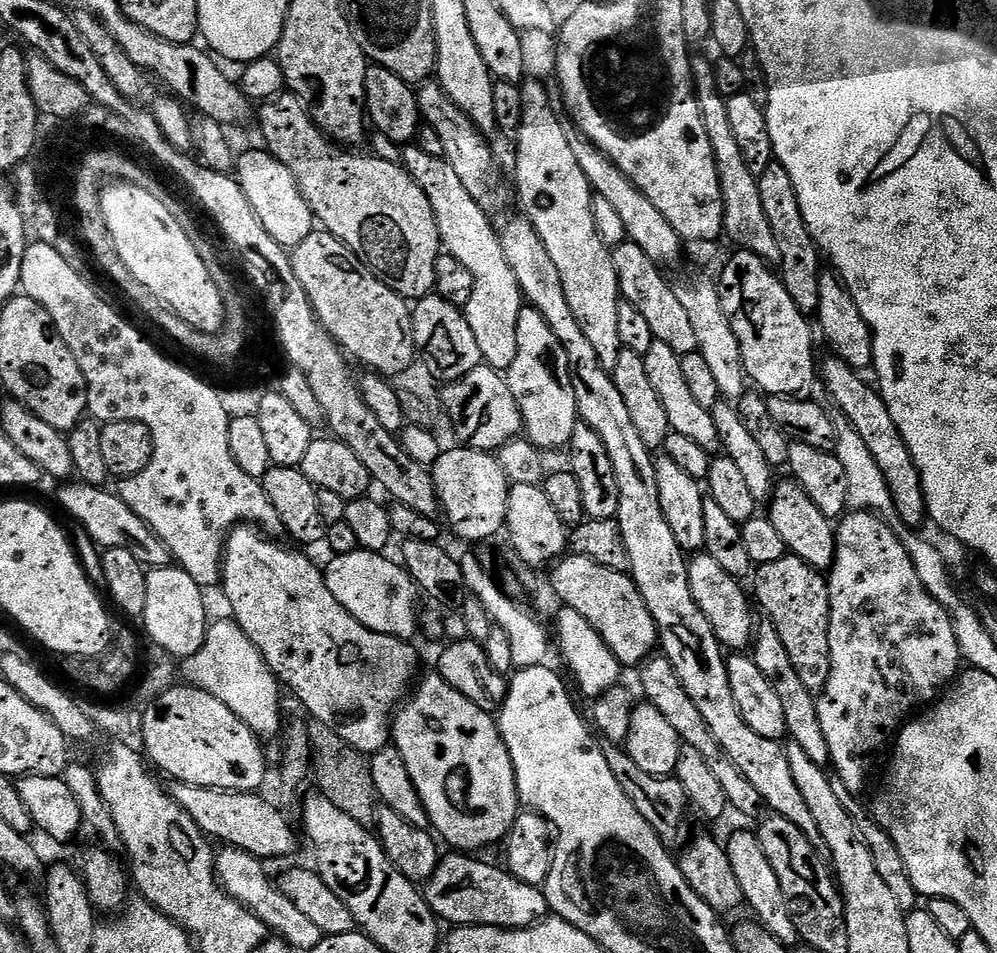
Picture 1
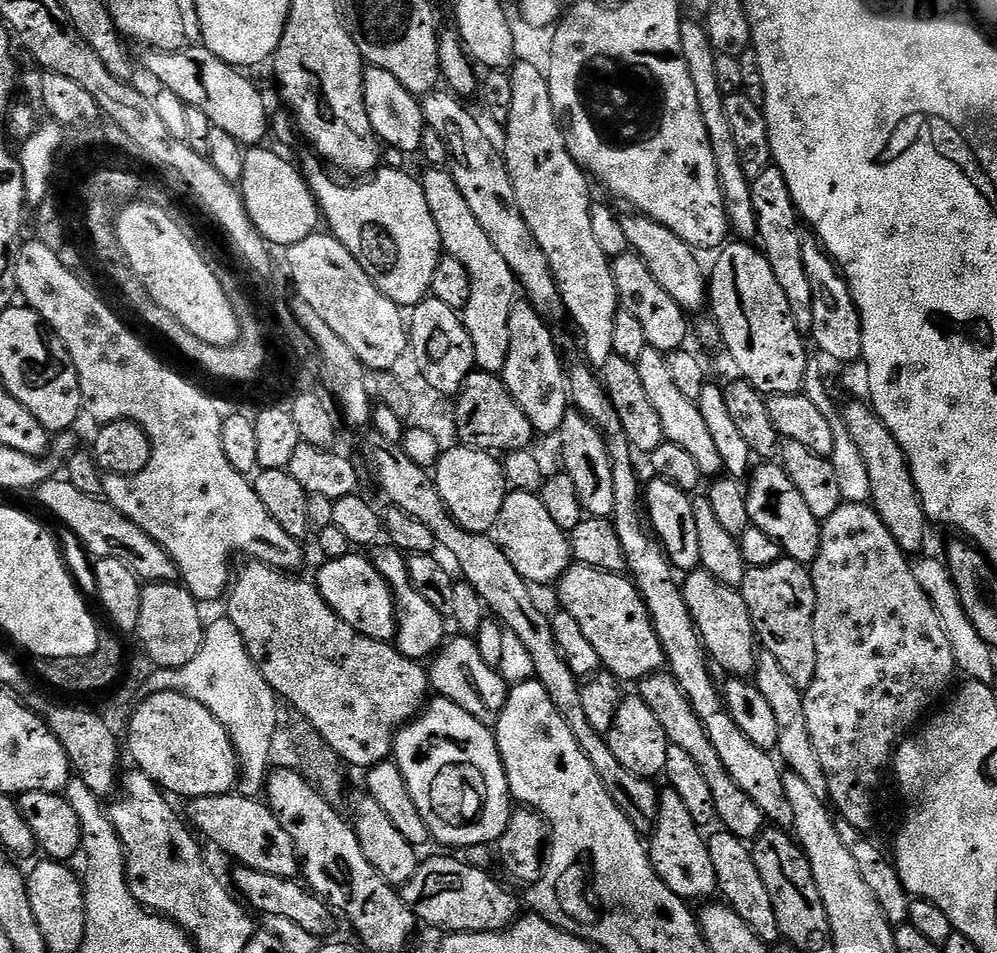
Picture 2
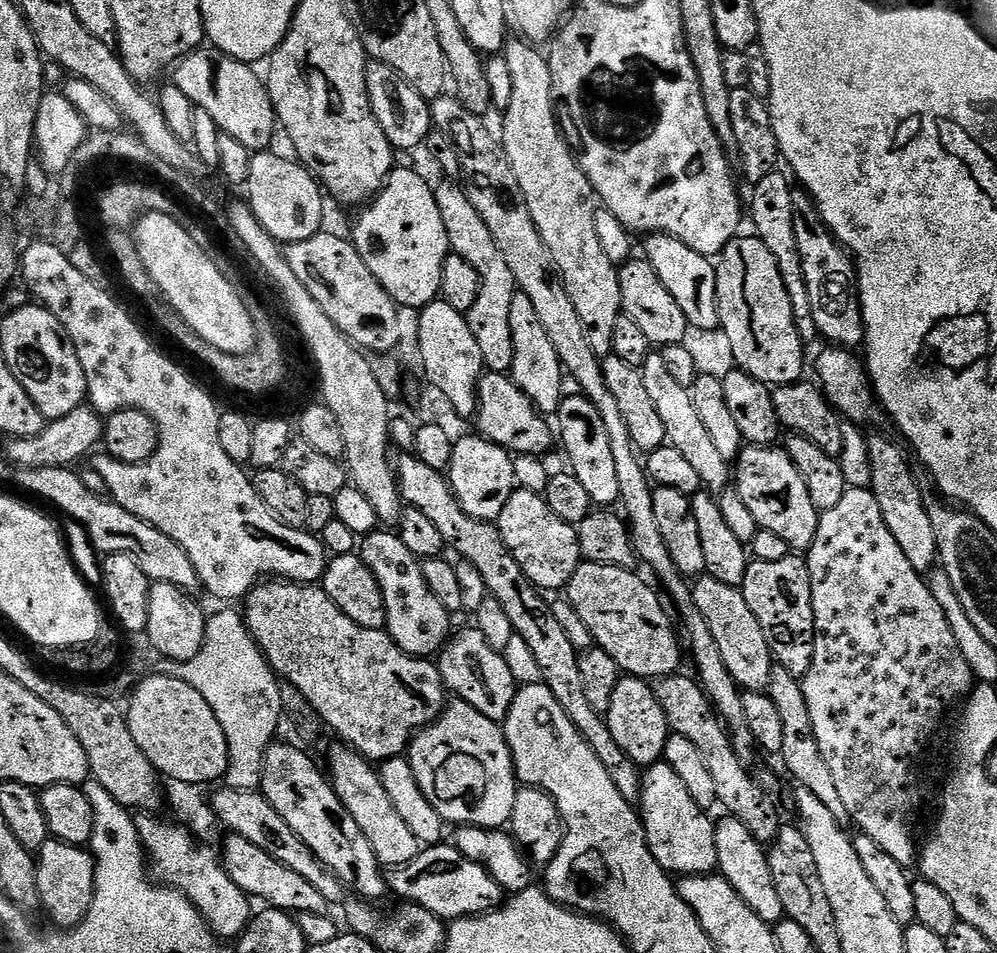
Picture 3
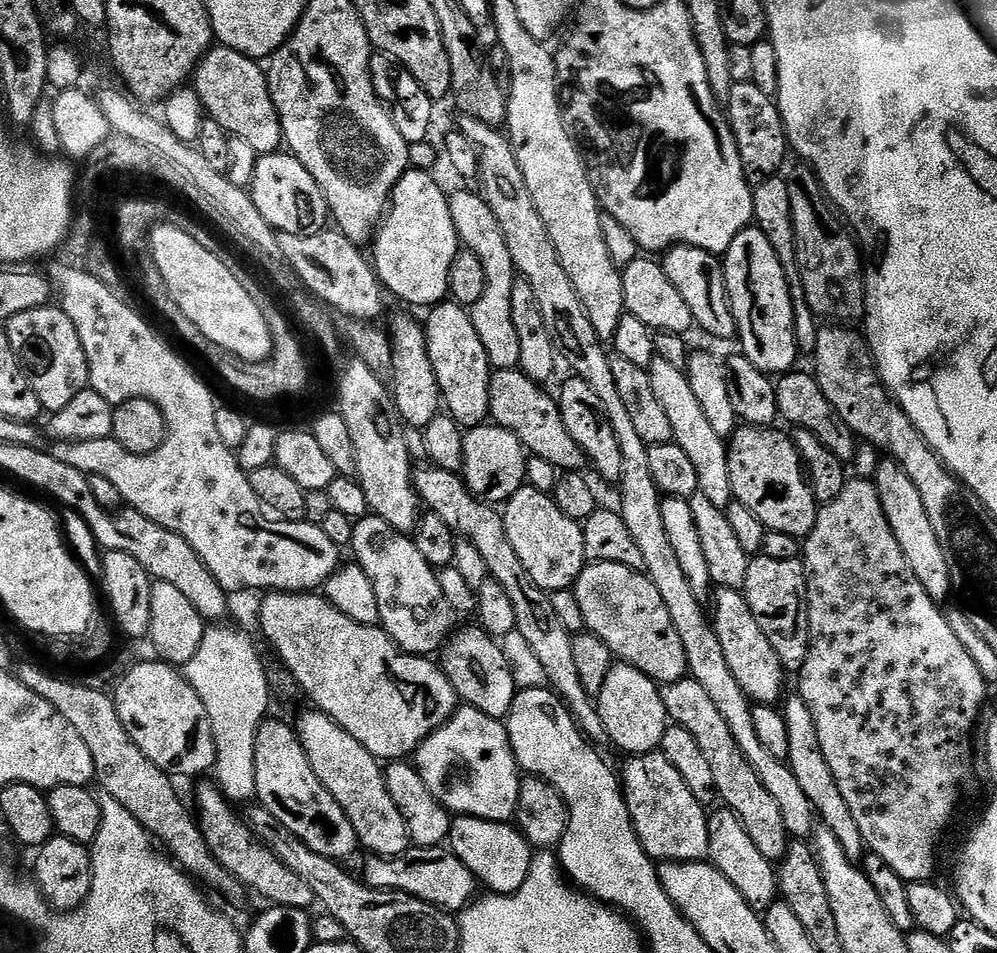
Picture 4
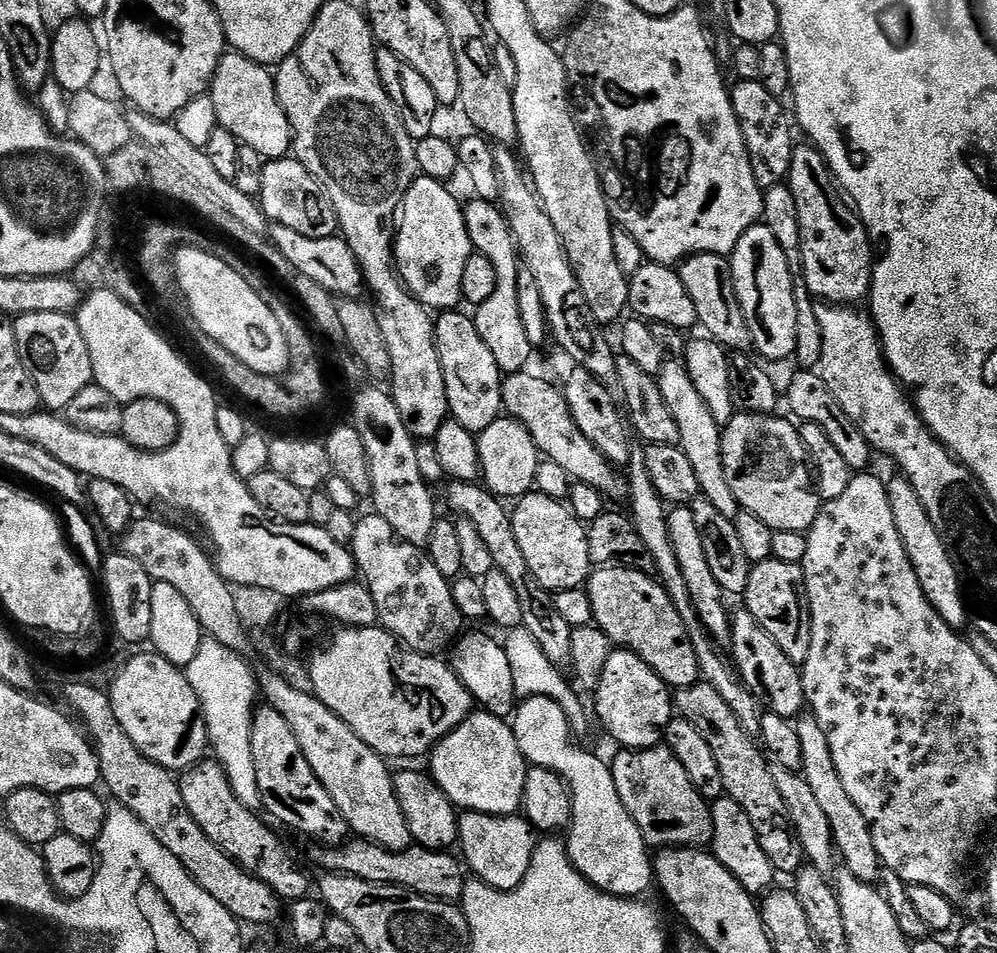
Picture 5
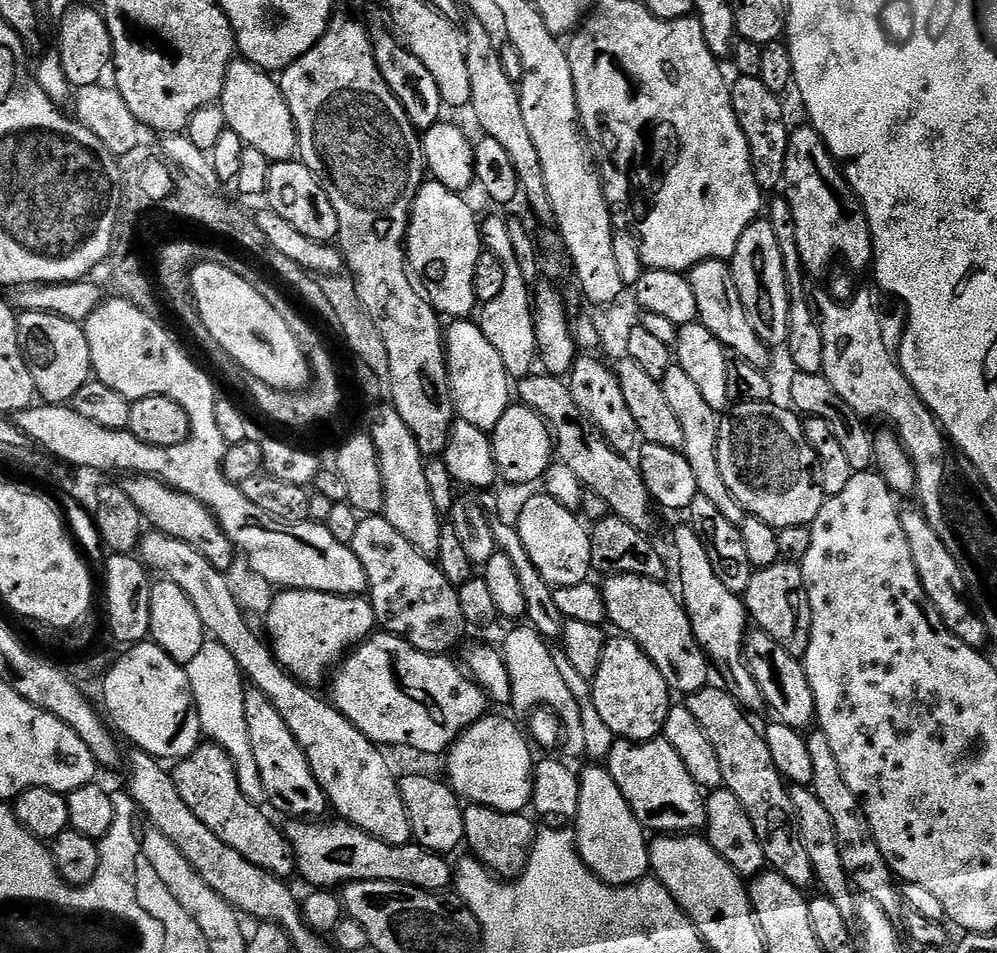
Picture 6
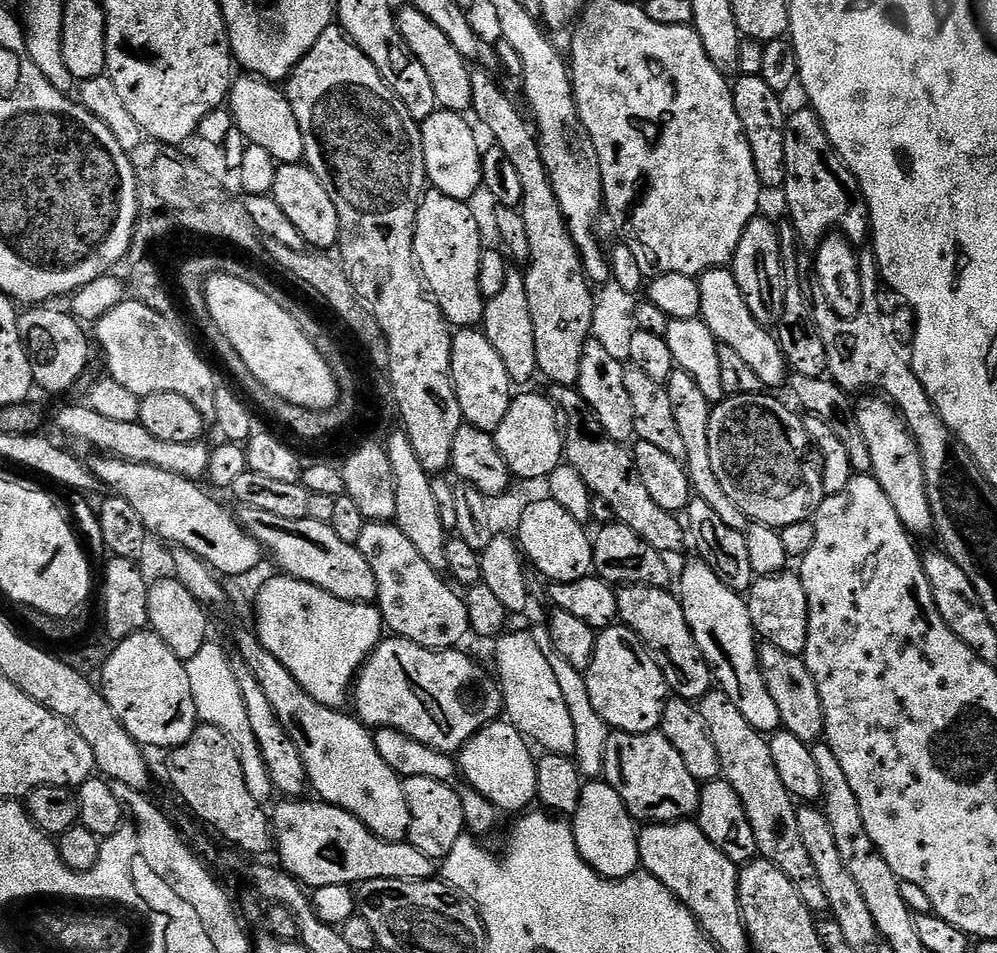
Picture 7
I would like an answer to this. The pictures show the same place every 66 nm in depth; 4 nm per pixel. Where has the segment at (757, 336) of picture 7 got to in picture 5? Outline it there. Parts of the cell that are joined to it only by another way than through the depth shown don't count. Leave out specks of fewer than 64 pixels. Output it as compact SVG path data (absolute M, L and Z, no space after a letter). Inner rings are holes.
M700 252L697 256L687 257L687 259L679 265L678 271L682 278L682 286L686 286L686 294L690 294L690 298L694 298L694 310L696 311L696 319L699 327L701 329L704 327L705 330L708 331L705 333L725 349L744 350L744 347L747 349L750 344L748 339L748 327L746 326L744 315L741 314L732 291L729 261L722 256L715 256L709 252Z

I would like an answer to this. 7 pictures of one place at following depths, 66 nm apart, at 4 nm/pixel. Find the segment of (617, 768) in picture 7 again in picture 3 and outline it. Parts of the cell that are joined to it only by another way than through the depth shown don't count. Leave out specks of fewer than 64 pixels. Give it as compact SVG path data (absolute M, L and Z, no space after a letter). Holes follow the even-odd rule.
M657 762L643 769L640 780L638 812L644 821L644 840L650 854L654 854L665 872L680 878L715 873L718 862L716 825L713 817L708 817L711 815L690 798L682 778L678 778L668 764Z

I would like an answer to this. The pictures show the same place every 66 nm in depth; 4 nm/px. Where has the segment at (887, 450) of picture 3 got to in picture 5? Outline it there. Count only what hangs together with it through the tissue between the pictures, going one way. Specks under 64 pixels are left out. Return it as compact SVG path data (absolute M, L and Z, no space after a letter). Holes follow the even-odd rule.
M896 474L891 481L887 481L888 502L890 514L894 516L894 526L898 526L898 538L902 538L902 546L910 558L910 566L922 586L922 594L934 606L937 614L948 623L951 628L960 630L970 617L966 607L966 596L962 591L962 577L958 571L958 565L948 553L948 548L942 542L938 530L930 522L914 486L910 486L908 477Z

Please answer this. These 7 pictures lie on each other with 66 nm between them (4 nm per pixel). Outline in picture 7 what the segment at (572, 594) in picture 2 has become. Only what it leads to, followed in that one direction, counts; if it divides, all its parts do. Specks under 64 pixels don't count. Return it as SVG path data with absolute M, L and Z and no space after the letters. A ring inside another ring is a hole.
M625 585L617 591L619 619L640 636L666 678L669 691L679 699L698 702L712 690L714 677L698 650L679 599L667 589Z

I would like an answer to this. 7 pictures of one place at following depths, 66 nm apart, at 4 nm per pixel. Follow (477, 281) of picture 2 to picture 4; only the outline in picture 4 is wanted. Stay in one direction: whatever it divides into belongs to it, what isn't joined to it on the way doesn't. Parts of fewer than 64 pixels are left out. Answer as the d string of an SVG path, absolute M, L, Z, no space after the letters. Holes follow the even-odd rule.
M465 190L454 193L450 196L448 205L461 245L467 251L473 252L482 262L482 270L486 270L486 290L482 293L482 298L478 298L476 305L470 309L474 330L478 330L478 338L482 338L482 346L486 346L488 361L493 369L516 368L520 363L521 347L511 318L511 295L518 273L512 265L510 246L506 246L502 226L498 226L494 210L490 210L479 191Z

